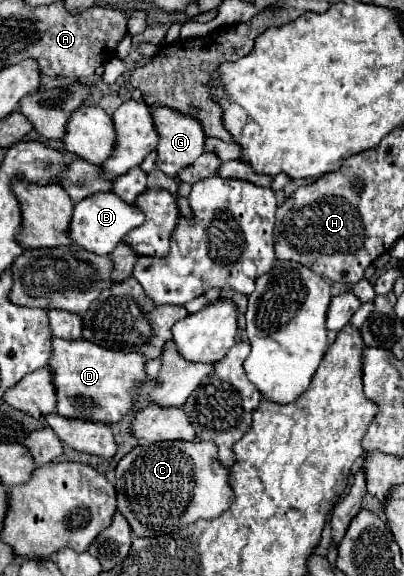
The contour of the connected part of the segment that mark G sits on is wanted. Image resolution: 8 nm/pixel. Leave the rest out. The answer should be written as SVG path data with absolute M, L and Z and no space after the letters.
M154 108L154 124L158 126L158 168L176 178L186 166L194 164L196 158L204 152L206 134L196 118L188 114L178 114L170 108Z

